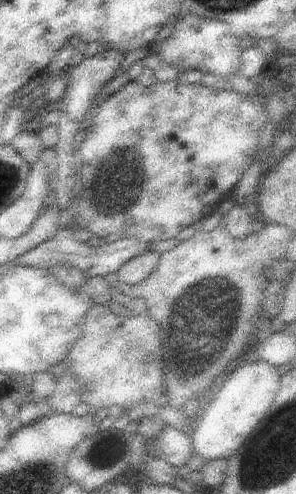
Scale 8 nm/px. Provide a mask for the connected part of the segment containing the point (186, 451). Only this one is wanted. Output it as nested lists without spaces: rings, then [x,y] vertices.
[[[163,425],[160,433],[152,440],[152,453],[177,469],[177,466],[184,465],[187,458],[195,454],[190,432]]]

